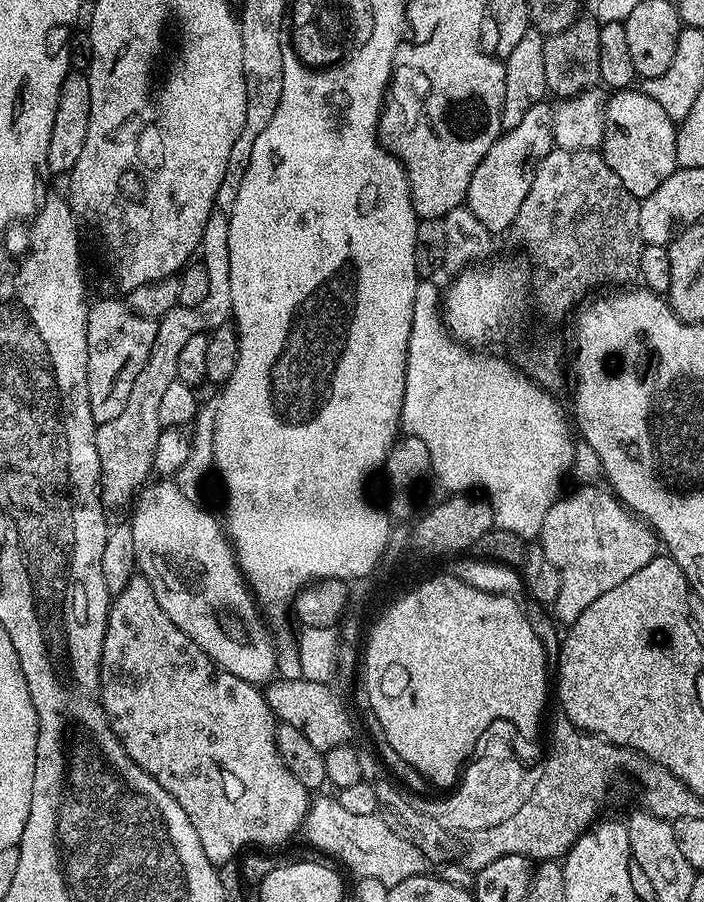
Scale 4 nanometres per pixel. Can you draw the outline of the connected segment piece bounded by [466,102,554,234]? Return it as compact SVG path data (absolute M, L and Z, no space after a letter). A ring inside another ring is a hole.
M548 102L530 106L530 110L526 110L524 117L518 121L518 126L501 131L494 146L490 146L490 150L486 150L482 162L478 162L478 166L470 178L466 206L472 211L474 218L478 218L478 222L482 222L482 226L486 226L486 230L500 234L507 228L509 231L515 225L518 210L522 210L522 202L526 202L526 194L530 194L534 174L538 170L542 158L546 158L546 154L550 154L554 147L552 143L552 127L554 126L552 110L553 105Z

